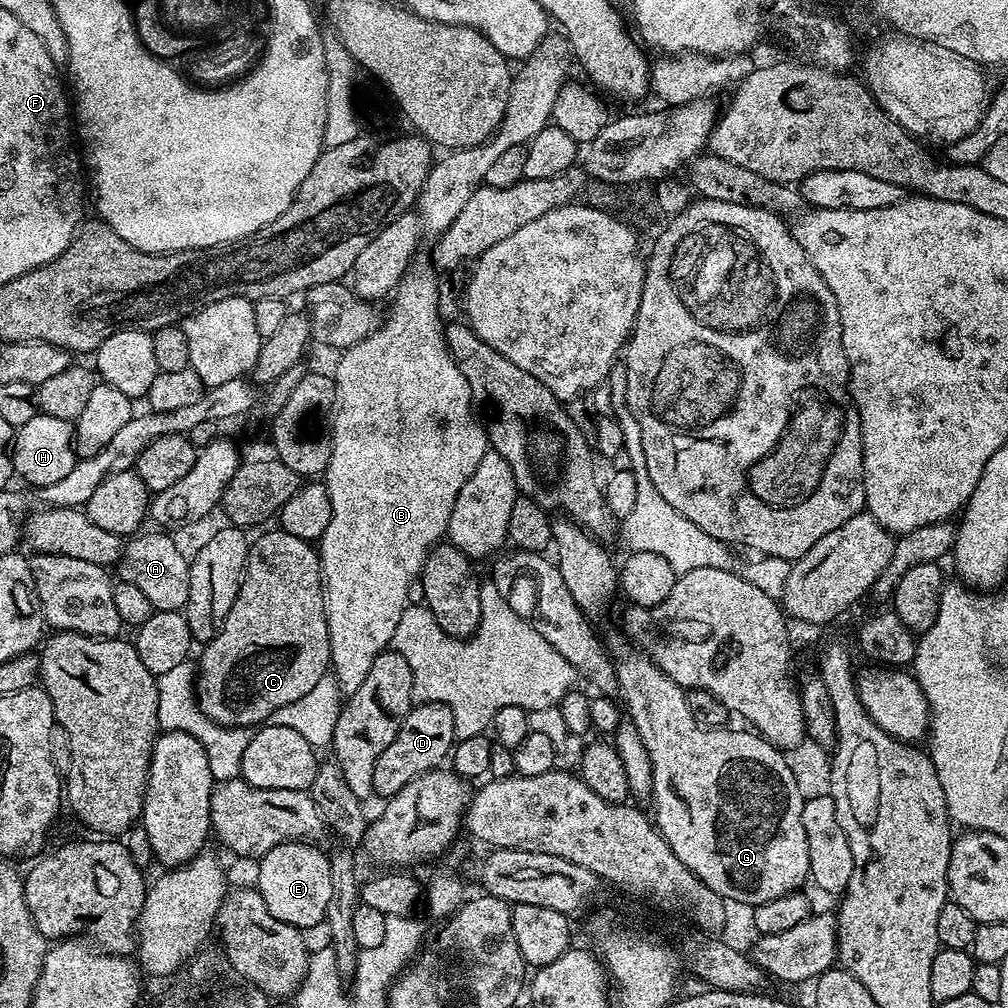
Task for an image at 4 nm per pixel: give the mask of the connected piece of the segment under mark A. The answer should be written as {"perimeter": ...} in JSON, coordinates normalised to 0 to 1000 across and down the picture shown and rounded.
{"perimeter":[[[154,527],[132,531],[122,541],[117,557],[118,574],[124,579],[137,581],[137,585],[141,585],[145,593],[149,593],[154,606],[177,607],[185,601],[188,589],[188,556],[181,553],[166,527]]]}

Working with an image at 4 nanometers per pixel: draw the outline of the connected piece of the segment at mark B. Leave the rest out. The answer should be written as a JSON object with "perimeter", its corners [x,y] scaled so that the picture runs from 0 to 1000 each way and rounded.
{"perimeter":[[[410,261],[401,271],[388,295],[389,311],[383,313],[377,324],[372,325],[363,335],[359,335],[359,339],[340,346],[338,353],[341,354],[334,359],[333,369],[331,368],[333,404],[329,407],[329,449],[325,464],[319,469],[319,479],[325,483],[329,513],[327,522],[323,522],[323,526],[317,531],[315,547],[317,568],[321,574],[323,621],[327,629],[327,649],[329,650],[327,667],[342,691],[349,690],[351,685],[355,685],[355,681],[363,677],[363,669],[367,669],[367,661],[371,661],[371,653],[375,653],[375,649],[382,647],[388,640],[391,625],[395,625],[395,613],[399,613],[401,604],[407,599],[405,586],[411,583],[411,576],[417,570],[425,546],[432,544],[441,535],[446,510],[450,506],[450,498],[454,498],[454,486],[462,482],[462,474],[470,470],[474,458],[478,458],[478,450],[486,447],[484,430],[480,428],[479,420],[470,412],[464,377],[458,371],[458,367],[454,367],[440,338],[442,321],[441,318],[437,318],[437,282],[433,279],[432,272],[434,273],[428,261]]]}

